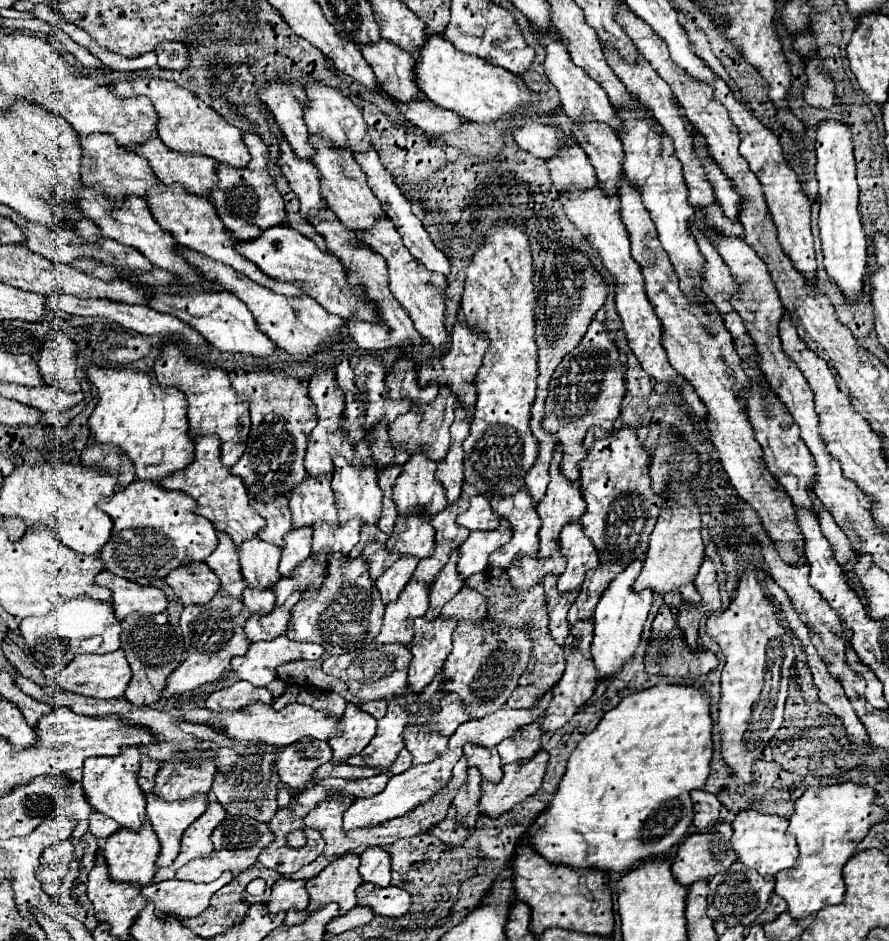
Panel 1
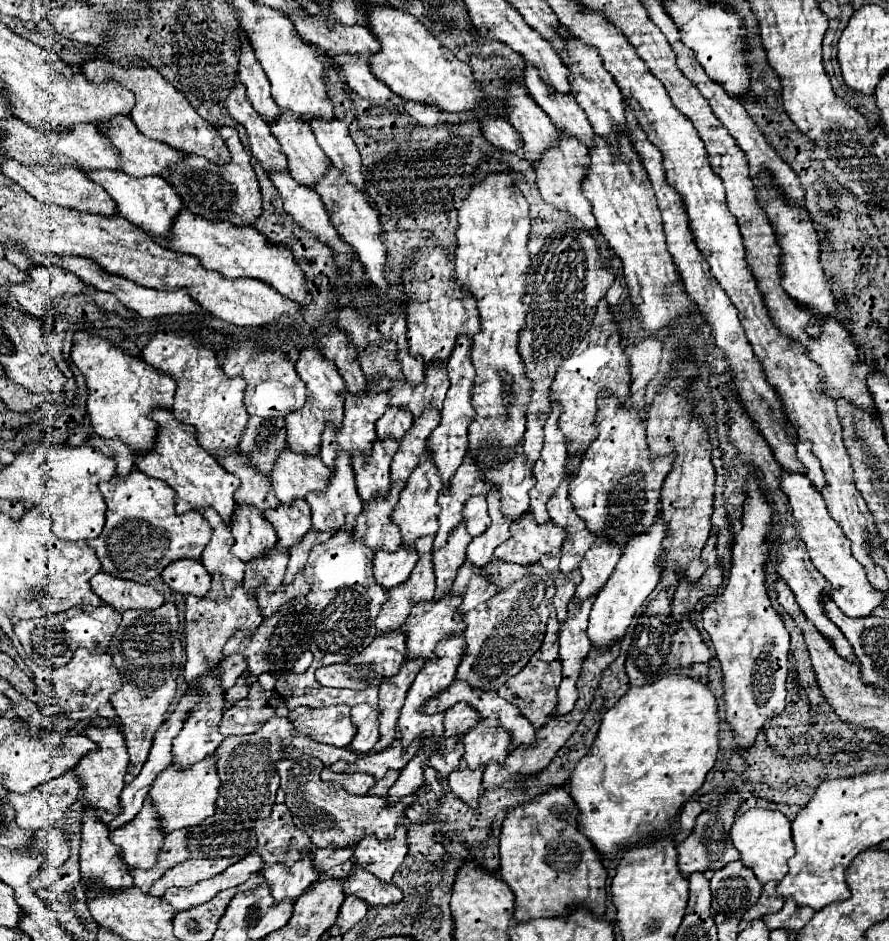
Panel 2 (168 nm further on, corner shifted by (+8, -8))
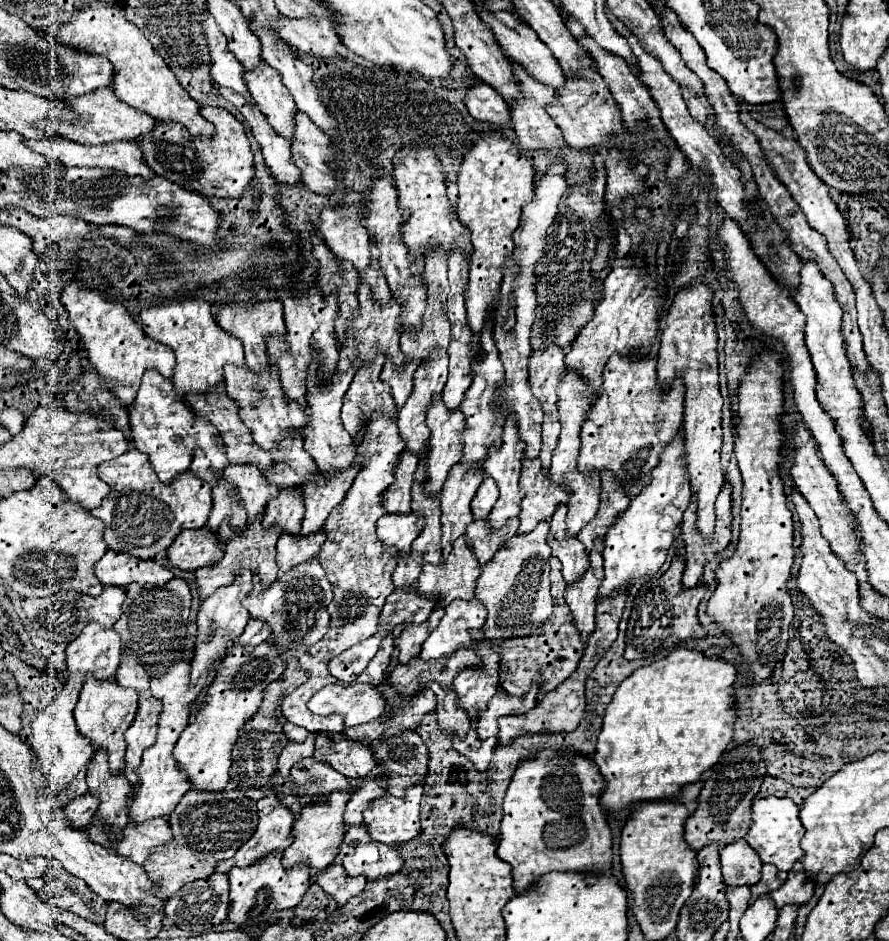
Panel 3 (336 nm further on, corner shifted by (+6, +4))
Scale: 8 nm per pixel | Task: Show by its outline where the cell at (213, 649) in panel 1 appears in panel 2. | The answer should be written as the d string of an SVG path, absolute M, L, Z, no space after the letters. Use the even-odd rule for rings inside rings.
M213 575L211 589L205 597L189 595L185 601L185 637L187 637L187 663L185 663L185 681L193 683L199 675L203 675L209 667L221 661L221 649L225 641L239 629L251 635L263 623L261 609L257 609L257 599L249 597L241 585L233 589L231 595L225 593L221 585L221 577Z

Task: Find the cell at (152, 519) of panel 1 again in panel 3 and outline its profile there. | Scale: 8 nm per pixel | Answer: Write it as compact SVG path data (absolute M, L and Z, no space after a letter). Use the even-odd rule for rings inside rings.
M135 447L117 459L101 463L99 477L111 487L111 493L103 499L101 507L91 511L93 517L105 523L103 541L109 549L129 553L143 561L169 549L181 531L201 529L213 507L211 487L205 481L187 471L183 477L175 477L175 485L163 485L151 469L147 455L139 453Z

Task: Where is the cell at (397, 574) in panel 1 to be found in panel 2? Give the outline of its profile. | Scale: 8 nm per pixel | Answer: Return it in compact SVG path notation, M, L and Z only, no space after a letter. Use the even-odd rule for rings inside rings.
M377 549L375 559L373 559L373 571L375 571L375 581L383 589L391 589L401 585L413 571L413 565L417 563L417 549L397 549L395 553Z

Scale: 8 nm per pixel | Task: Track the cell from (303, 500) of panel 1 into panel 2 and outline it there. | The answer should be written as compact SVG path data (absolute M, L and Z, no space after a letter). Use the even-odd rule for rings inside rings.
M289 447L273 465L271 483L277 499L283 505L291 505L295 499L305 499L309 491L323 489L327 485L329 467L319 455L305 457L305 453L293 453Z

